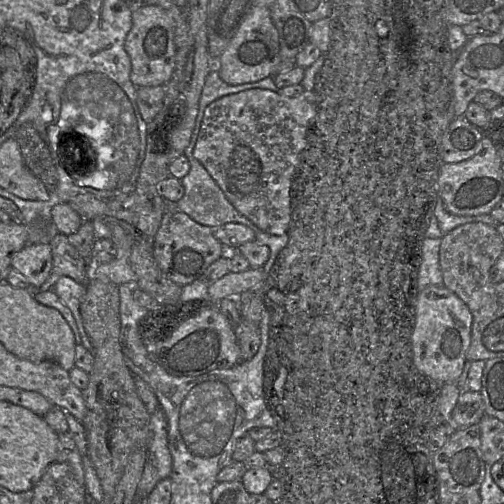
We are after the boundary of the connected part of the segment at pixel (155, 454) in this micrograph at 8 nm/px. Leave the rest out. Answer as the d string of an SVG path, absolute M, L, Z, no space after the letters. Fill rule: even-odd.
M160 408L151 415L151 441L147 449L147 458L142 479L137 488L136 501L148 498L156 484L170 478L172 472L172 456L168 443L168 421Z

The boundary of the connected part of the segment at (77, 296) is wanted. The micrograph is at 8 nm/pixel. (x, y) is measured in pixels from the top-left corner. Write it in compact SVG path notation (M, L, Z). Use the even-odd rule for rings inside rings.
M62 276L54 284L52 290L71 310L80 332L82 345L94 355L94 347L89 339L81 315L81 301L86 292L86 285L78 283L68 276Z

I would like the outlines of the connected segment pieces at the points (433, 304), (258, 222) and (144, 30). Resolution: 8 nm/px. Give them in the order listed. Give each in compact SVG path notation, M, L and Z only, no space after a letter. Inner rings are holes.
M443 285L429 286L419 291L412 334L413 360L417 369L441 383L457 383L471 341L472 320L467 305Z
M255 88L244 90L235 94L223 96L208 105L204 112L200 132L193 151L194 157L205 167L212 178L217 182L230 203L239 213L251 220L259 229L272 235L287 234L291 220L291 180L299 163L300 153L307 145L307 135L316 116L315 94L313 91L306 91L296 97L281 96L279 93Z
M131 3L134 9L132 13L132 27L125 40L125 50L131 60L131 80L136 87L158 86L167 84L175 69L176 46L175 46L175 23L167 11L156 5Z

